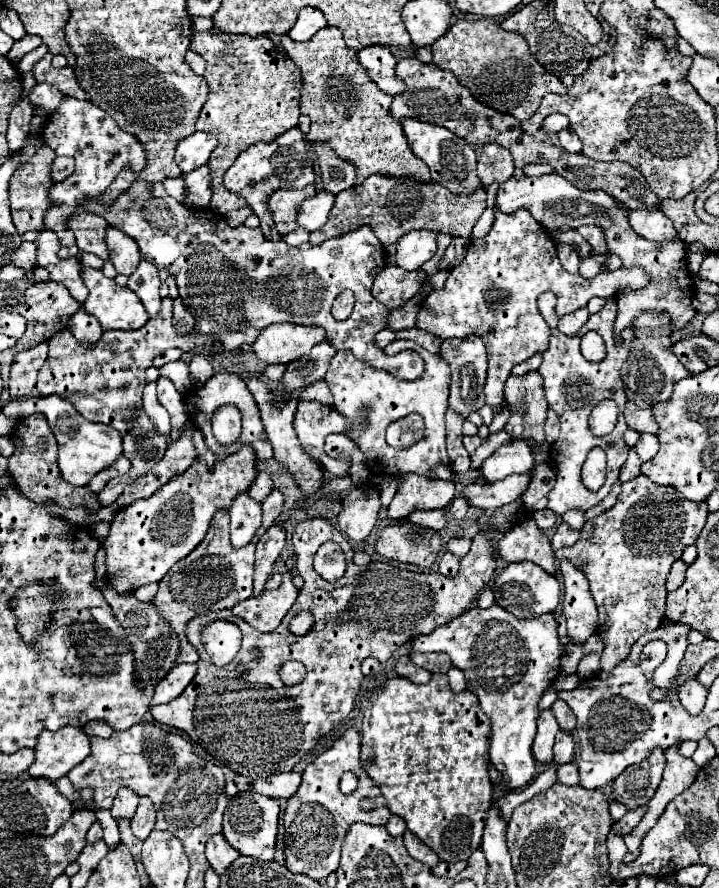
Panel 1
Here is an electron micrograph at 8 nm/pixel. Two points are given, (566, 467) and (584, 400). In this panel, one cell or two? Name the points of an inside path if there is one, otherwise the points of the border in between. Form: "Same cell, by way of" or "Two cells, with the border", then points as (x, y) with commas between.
Same cell, by way of (569, 464)

